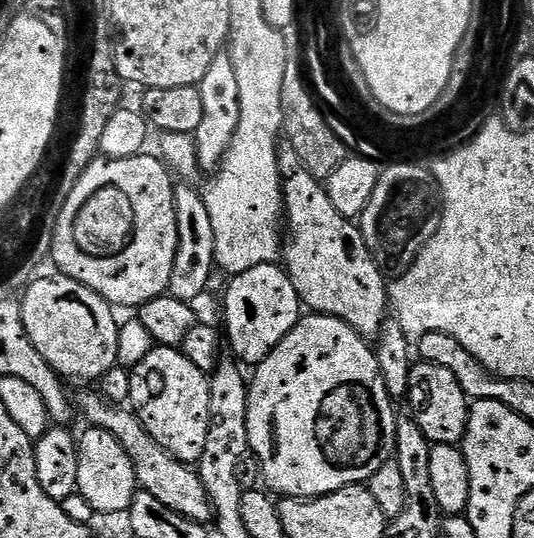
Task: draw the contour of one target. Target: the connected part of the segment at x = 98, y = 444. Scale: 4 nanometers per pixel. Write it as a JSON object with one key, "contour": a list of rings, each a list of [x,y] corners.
{"contour":[[[88,426],[87,432],[78,436],[79,456],[77,457],[78,495],[85,497],[89,505],[100,516],[119,515],[130,512],[131,502],[136,491],[140,490],[137,477],[133,473],[133,461],[129,461],[129,453],[121,449],[121,441],[112,431],[100,427]]]}

